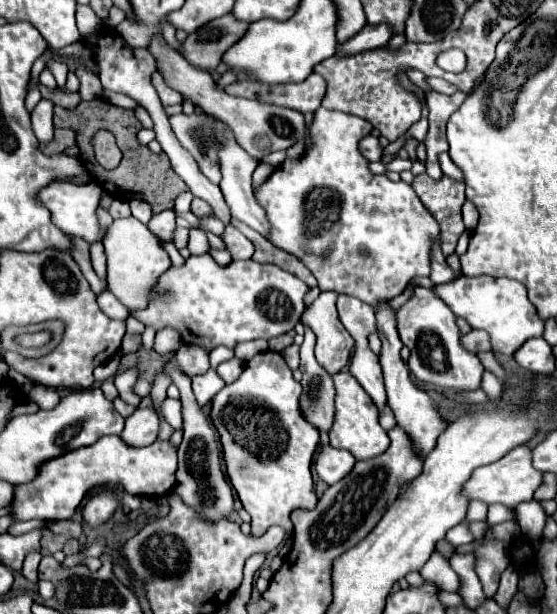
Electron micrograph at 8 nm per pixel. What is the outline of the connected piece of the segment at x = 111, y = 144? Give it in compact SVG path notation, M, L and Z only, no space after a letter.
M108 130L96 132L94 138L92 138L92 146L94 146L96 160L98 160L104 168L112 170L112 168L116 168L116 166L120 164L122 152L120 152L120 148L116 146L114 136L112 136Z

